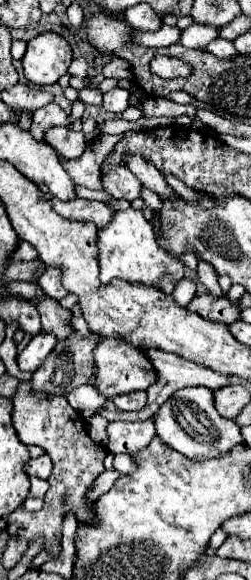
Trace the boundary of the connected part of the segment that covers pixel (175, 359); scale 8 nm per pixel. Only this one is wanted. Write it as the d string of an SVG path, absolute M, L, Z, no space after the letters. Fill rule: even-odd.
M145 350L145 354L149 354L149 360L153 362L153 368L157 370L157 384L153 384L153 386L147 390L149 400L147 400L145 408L139 410L139 412L121 412L121 410L117 410L117 406L113 406L113 402L109 402L109 404L105 406L105 410L101 410L101 416L103 416L103 418L107 418L107 420L111 420L111 422L113 422L113 420L149 420L151 414L157 412L157 406L161 406L161 402L165 402L175 390L185 388L185 386L205 386L205 388L209 388L209 390L219 390L219 388L227 386L227 384L229 384L229 378L231 378L229 374L221 374L221 372L209 370L209 368L199 366L199 364L195 364L195 362L189 362L189 360L185 360L185 358L177 356L177 354L165 354L165 352L161 352L161 350Z

